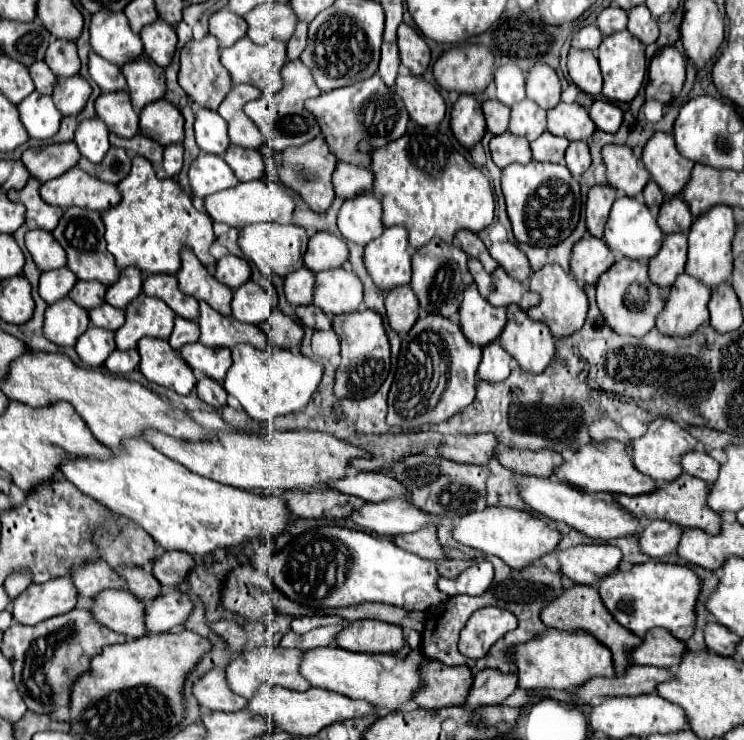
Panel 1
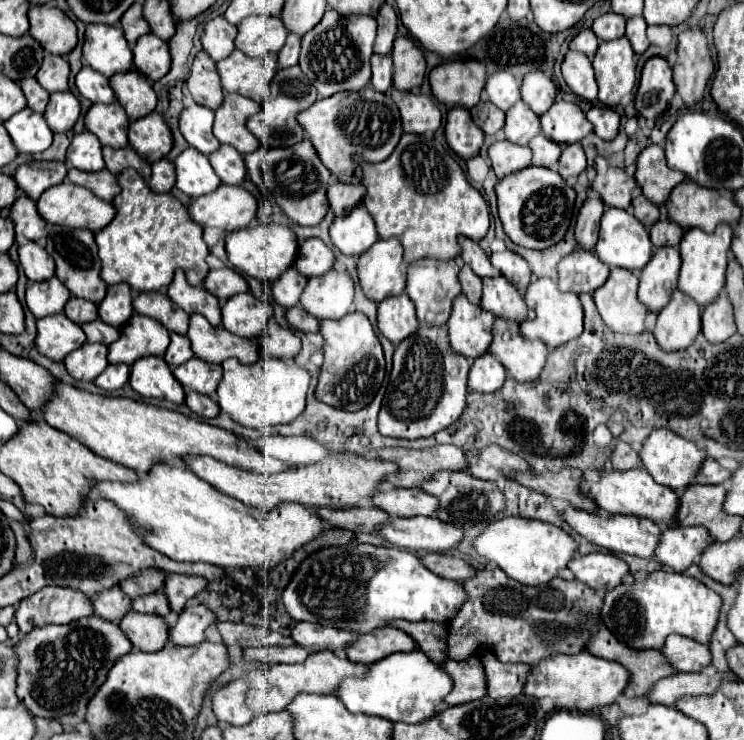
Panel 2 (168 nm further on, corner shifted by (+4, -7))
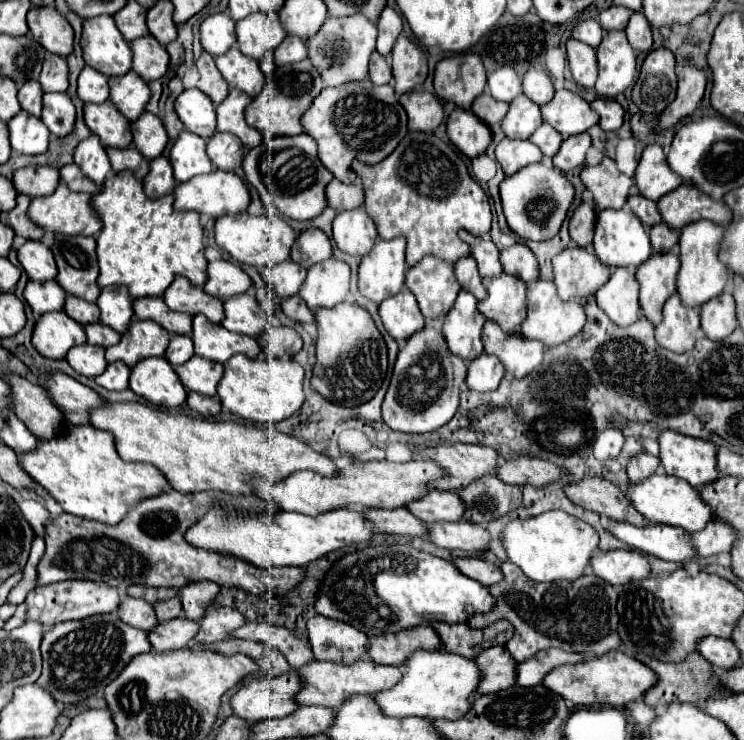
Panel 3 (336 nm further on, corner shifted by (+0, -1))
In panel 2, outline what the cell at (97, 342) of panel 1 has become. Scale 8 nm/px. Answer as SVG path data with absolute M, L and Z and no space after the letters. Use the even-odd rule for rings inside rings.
M84 342L78 350L70 352L70 354L64 358L64 364L66 364L68 374L70 374L74 380L92 382L92 380L108 366L106 354L108 354L108 350L106 350L104 344Z

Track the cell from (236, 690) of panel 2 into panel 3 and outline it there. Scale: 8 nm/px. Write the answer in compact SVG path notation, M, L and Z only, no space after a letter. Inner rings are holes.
M296 670L274 678L254 678L232 694L230 706L234 716L248 722L284 718L298 708L298 704L292 700L298 690L300 678Z

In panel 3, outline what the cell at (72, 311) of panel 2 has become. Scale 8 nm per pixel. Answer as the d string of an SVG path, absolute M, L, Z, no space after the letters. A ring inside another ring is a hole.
M74 296L66 298L64 312L80 324L92 324L100 320L100 308L96 306L96 302L88 302L88 300L74 298Z

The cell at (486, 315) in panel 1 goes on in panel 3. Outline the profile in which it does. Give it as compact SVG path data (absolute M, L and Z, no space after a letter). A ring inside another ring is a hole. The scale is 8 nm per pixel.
M462 290L452 310L446 314L444 326L442 326L450 352L464 358L466 362L478 358L484 352L480 332L486 320L482 318L476 302L478 300L472 294Z

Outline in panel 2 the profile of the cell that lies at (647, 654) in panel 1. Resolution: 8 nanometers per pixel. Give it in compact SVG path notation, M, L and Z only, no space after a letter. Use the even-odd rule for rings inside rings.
M670 634L662 648L662 654L678 672L702 672L712 664L712 654L708 644Z

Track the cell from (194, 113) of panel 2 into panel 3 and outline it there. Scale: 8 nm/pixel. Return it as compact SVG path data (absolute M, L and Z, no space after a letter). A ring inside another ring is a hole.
M198 88L184 90L176 100L176 114L180 116L186 130L208 140L216 132L216 106Z

